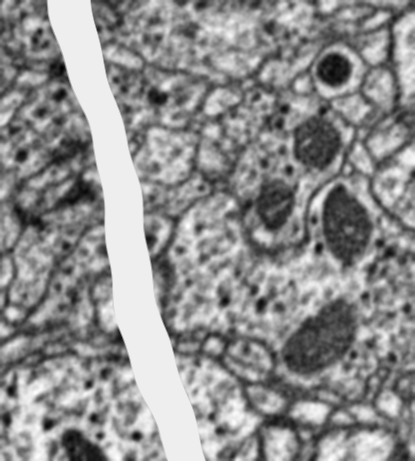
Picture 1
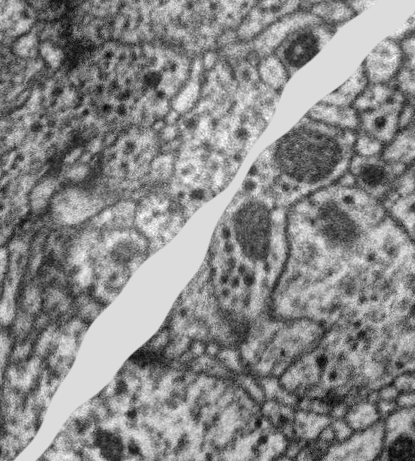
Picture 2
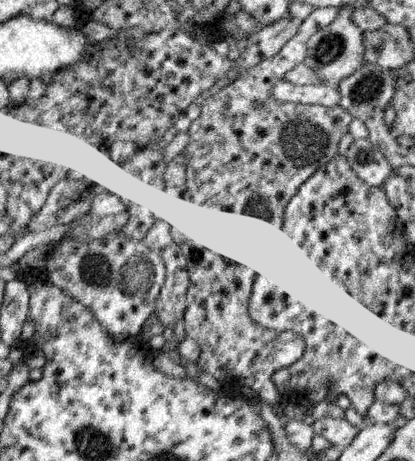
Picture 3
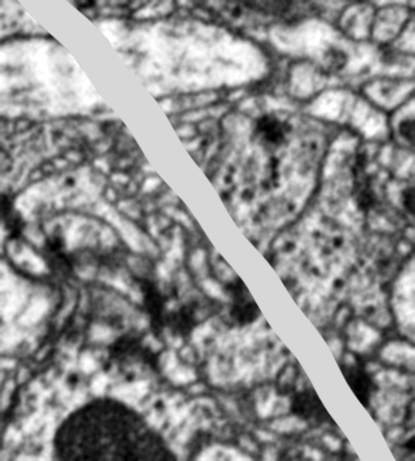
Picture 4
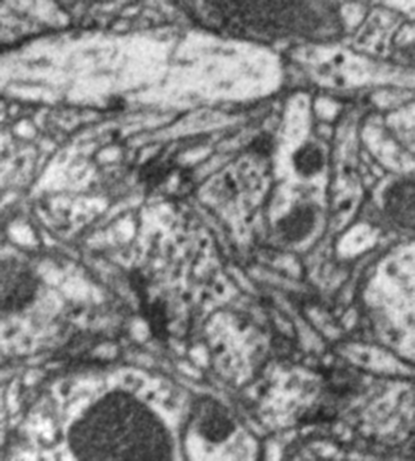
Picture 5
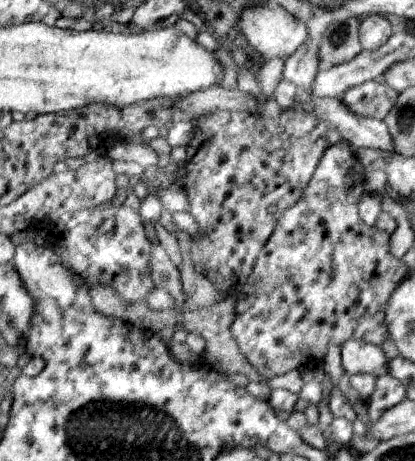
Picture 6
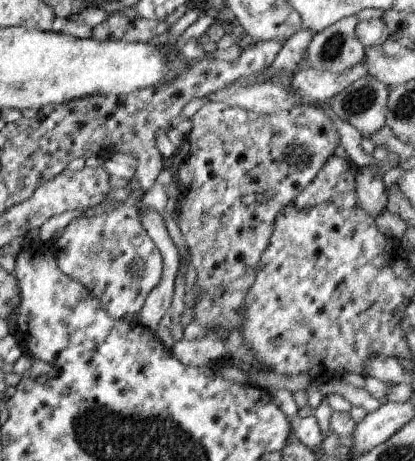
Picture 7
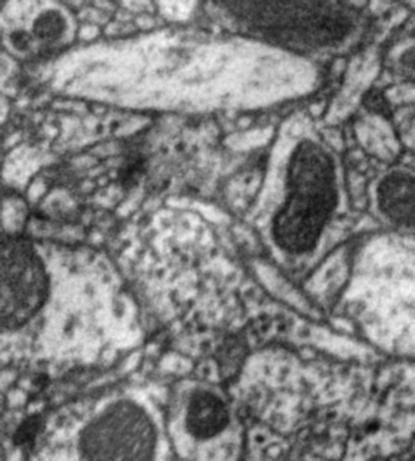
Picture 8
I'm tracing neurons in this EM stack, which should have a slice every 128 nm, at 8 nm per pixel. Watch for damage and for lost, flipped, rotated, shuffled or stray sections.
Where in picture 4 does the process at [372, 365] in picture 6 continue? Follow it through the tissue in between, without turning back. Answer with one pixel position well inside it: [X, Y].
[360, 338]

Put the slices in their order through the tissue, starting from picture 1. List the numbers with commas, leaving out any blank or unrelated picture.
1, 2, 3, 7, 6, 4, 5, 8

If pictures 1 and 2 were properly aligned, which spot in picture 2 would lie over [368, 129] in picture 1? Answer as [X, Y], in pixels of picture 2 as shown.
[370, 140]

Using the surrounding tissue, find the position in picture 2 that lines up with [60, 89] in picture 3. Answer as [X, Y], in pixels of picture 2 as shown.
[45, 100]

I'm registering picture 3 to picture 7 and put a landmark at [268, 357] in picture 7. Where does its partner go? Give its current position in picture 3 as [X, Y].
[260, 371]

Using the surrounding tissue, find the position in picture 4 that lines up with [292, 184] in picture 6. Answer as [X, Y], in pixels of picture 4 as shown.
[298, 179]

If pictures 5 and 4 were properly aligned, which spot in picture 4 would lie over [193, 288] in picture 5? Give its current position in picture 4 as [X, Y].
[183, 296]

